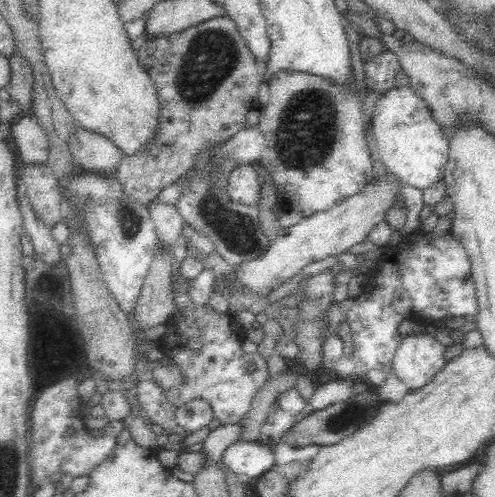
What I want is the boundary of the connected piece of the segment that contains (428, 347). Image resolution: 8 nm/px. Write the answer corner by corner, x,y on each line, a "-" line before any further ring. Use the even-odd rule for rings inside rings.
408,334
397,346
392,360
393,373
410,391
422,388
444,368
445,350
430,334

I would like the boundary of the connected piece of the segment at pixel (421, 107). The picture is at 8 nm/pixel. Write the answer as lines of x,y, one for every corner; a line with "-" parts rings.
409,84
382,91
376,100
370,123
381,162
402,185
424,190
445,178
450,134
446,133
446,129
439,128
427,104

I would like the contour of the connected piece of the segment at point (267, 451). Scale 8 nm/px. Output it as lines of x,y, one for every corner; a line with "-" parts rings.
238,439
222,453
224,466
245,479
257,479
262,476
275,465
274,461
274,450
258,441

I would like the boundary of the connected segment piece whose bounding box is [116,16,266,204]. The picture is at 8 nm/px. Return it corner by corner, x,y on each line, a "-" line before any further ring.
215,16
148,41
139,48
137,56
156,87
160,124
150,142
136,154
123,157
116,173
128,196
149,204
165,186
175,183
194,164
202,148
212,142
227,141
240,132
248,112
257,104
266,66
254,59
238,25
228,16

